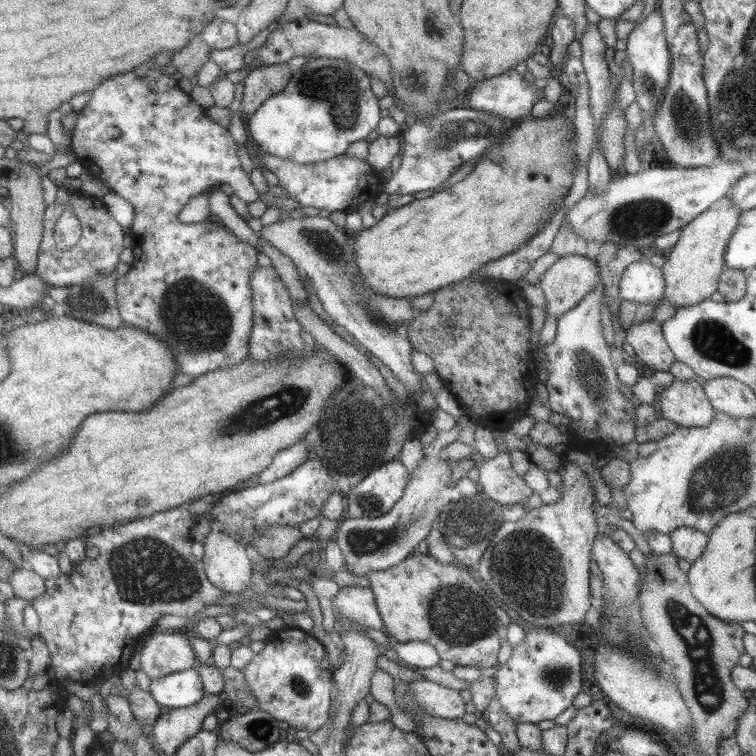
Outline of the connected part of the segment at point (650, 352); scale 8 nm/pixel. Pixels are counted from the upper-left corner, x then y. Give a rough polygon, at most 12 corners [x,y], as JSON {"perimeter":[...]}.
{"perimeter":[[652,320],[631,325],[625,346],[647,371],[675,360]]}

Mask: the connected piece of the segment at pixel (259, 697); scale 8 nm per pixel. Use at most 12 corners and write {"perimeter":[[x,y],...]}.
{"perimeter":[[298,627],[241,670],[255,705],[299,731],[325,724],[331,665]]}

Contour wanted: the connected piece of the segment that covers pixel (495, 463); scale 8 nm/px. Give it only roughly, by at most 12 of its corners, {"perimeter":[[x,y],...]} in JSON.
{"perimeter":[[507,451],[476,457],[481,494],[503,505],[532,490]]}

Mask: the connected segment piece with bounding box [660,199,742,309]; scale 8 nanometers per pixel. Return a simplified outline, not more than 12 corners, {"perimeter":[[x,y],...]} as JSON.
{"perimeter":[[727,199],[664,253],[661,302],[709,299],[741,212]]}

